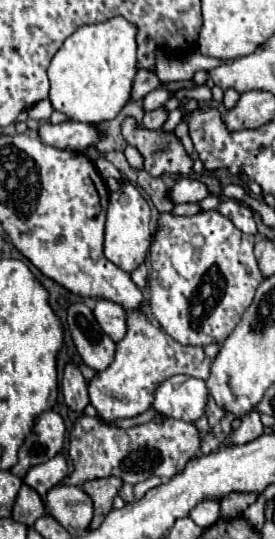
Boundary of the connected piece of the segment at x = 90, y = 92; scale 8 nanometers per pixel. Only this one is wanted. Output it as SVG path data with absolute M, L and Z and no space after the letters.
M124 17L76 29L48 67L48 101L70 121L108 121L128 103L136 77L136 27Z

